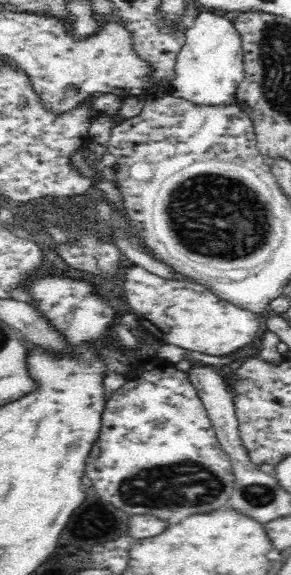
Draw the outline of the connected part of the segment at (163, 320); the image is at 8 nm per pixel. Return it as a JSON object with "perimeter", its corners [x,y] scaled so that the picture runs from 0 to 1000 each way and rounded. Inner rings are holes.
{"perimeter":[[[457,463],[430,470],[423,504],[457,546],[533,567],[546,574],[540,588],[574,598],[718,619],[773,619],[890,591],[890,557],[876,544],[759,522],[708,497],[663,487],[577,485]]]}

